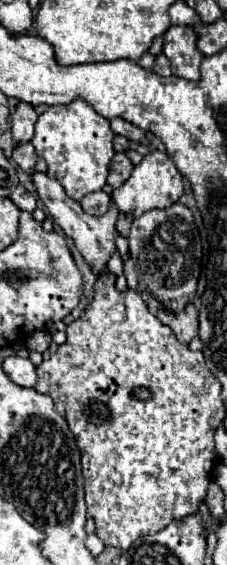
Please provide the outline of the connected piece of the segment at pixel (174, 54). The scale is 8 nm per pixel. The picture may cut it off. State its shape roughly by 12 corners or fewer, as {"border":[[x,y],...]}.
{"border":[[171,26],[163,54],[171,72],[201,78],[203,54],[191,26]]}

